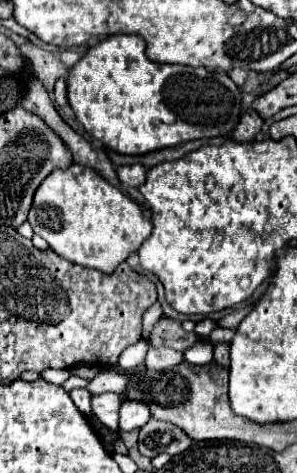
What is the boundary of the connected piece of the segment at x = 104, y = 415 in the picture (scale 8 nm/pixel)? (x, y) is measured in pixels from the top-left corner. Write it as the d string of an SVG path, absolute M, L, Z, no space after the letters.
M98 394L92 398L94 416L110 430L118 430L118 410L122 398L118 394Z

